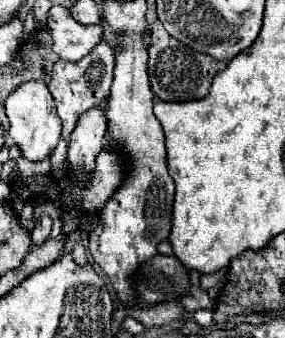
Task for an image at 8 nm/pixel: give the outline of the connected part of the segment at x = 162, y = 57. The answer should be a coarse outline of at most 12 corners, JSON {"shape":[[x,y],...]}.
{"shape":[[151,27],[149,81],[161,101],[207,97],[227,67]]}

